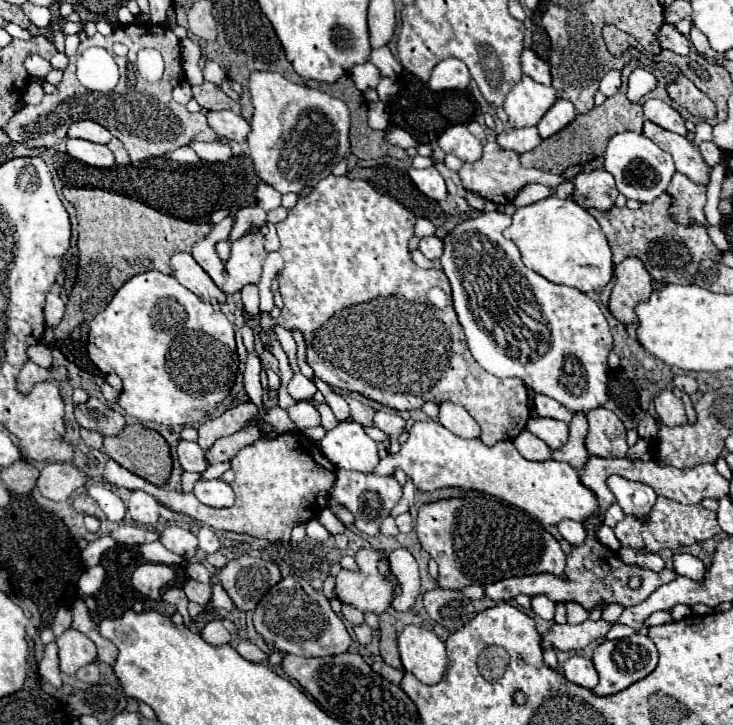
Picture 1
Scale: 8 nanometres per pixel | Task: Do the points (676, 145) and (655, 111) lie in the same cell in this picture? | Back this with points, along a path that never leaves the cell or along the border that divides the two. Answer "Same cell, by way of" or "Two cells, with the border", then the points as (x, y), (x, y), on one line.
Two cells, with the border (646, 120), (654, 122), (657, 126), (669, 130), (669, 132), (687, 135)

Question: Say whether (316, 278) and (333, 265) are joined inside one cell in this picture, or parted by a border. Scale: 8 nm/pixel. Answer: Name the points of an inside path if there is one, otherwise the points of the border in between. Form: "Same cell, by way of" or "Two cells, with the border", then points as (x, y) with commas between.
Same cell, by way of (325, 273)

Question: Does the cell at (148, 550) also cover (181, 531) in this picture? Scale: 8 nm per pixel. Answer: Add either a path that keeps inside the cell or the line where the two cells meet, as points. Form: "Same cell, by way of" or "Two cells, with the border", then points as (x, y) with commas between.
Two cells, with the border (158, 541), (167, 550), (173, 552), (173, 554), (178, 554), (183, 560), (188, 561)

